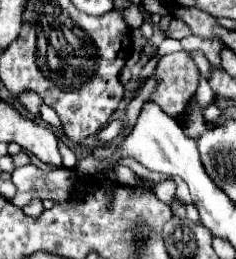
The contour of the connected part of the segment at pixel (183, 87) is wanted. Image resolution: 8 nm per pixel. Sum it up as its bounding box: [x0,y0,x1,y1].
[148,53,198,121]

